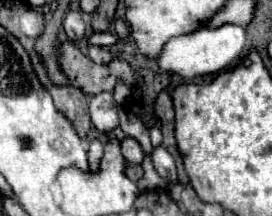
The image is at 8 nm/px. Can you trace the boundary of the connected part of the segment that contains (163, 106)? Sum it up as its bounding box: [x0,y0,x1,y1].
[154,91,190,185]

